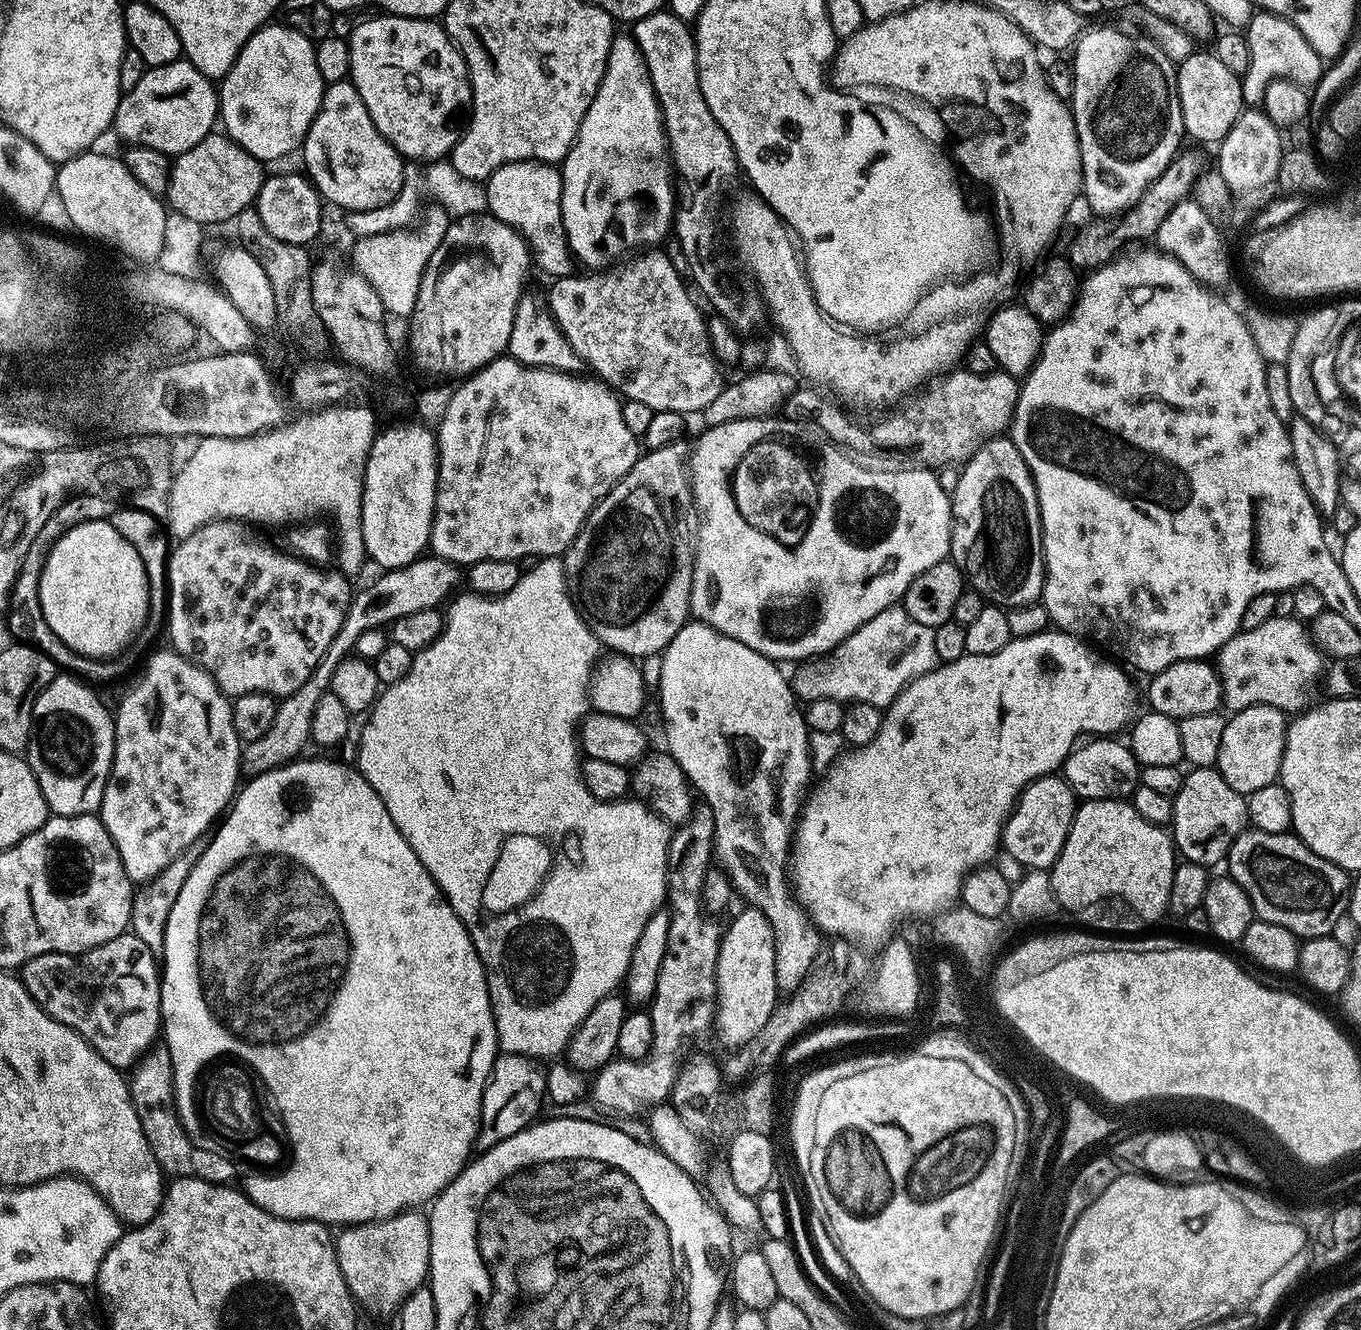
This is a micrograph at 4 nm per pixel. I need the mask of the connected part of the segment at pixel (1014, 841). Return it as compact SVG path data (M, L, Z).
M1053 774L1032 781L1024 789L1020 799L1016 801L1015 808L1012 809L1011 816L1004 823L1003 851L1018 858L1018 862L1022 862L1025 869L1051 869L1066 842L1066 834L1070 834L1077 807L1078 797L1063 775Z

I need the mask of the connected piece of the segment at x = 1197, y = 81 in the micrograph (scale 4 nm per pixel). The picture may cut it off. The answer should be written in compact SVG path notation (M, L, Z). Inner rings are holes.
M1193 51L1190 58L1186 58L1177 65L1176 92L1179 94L1180 105L1182 106L1184 131L1189 137L1201 140L1204 144L1215 145L1224 139L1240 113L1244 110L1243 96L1241 94L1241 79L1228 70L1222 62L1218 60L1215 53Z

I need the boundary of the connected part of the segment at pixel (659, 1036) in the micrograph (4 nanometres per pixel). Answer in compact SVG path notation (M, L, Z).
M670 908L672 921L670 930L666 934L666 954L662 957L662 970L658 970L658 986L656 995L653 996L650 1005L650 1015L653 1026L653 1042L651 1053L643 1062L633 1062L628 1059L616 1058L604 1065L595 1073L590 1084L591 1099L601 1109L614 1108L619 1114L632 1114L637 1110L636 1104L648 1104L647 1106L661 1105L667 1098L673 1095L676 1086L676 1073L682 1064L680 1051L684 1048L684 1039L691 1032L700 1032L704 1027L711 1025L716 1019L716 980L715 968L720 944L710 944L710 938L706 934L698 934L698 914L692 912L692 916L684 916L680 908Z

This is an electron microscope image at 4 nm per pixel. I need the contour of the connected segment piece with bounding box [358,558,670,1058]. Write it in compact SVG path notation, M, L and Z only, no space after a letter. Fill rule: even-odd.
M541 558L530 574L521 576L518 586L505 596L489 598L475 594L457 595L451 601L452 609L446 612L446 625L437 640L428 648L415 653L410 674L398 682L387 685L377 695L376 703L367 713L368 721L360 738L360 764L358 770L374 786L382 806L394 818L394 826L410 842L414 854L426 866L434 882L442 891L450 906L466 926L474 942L477 954L484 963L488 979L488 993L492 1013L496 1019L496 1038L501 1053L513 1052L519 1056L556 1056L568 1047L568 1039L576 1028L602 1002L602 998L613 995L623 985L624 976L630 966L630 954L638 942L638 934L646 922L666 900L666 885L652 880L652 859L654 844L670 844L669 825L647 804L632 798L621 798L615 802L599 800L580 783L578 767L578 736L575 728L578 722L576 712L586 708L588 685L590 683L592 660L592 631L582 622L578 610L568 594L568 583L564 581L564 566L559 559ZM632 823L640 827L638 844L648 844L648 876L640 876L640 892L624 892L624 886L616 886L616 892L608 892L608 886L588 882L584 890L584 844L592 844L592 836L626 836L631 833Z

